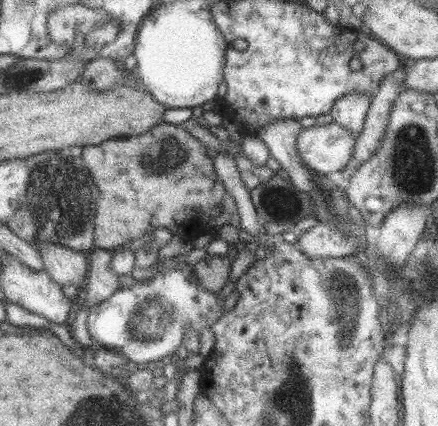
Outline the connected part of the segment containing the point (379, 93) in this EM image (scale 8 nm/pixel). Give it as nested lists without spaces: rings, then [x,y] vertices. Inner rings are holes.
[[[404,70],[402,73],[388,74],[385,77],[387,80],[382,80],[376,92],[370,96],[371,100],[362,132],[355,138],[352,157],[340,172],[345,183],[349,181],[352,174],[359,169],[364,161],[372,157],[372,153],[380,145],[380,139],[384,137],[384,129],[388,125],[391,107],[398,94],[406,90],[403,86],[403,76],[405,76]]]

